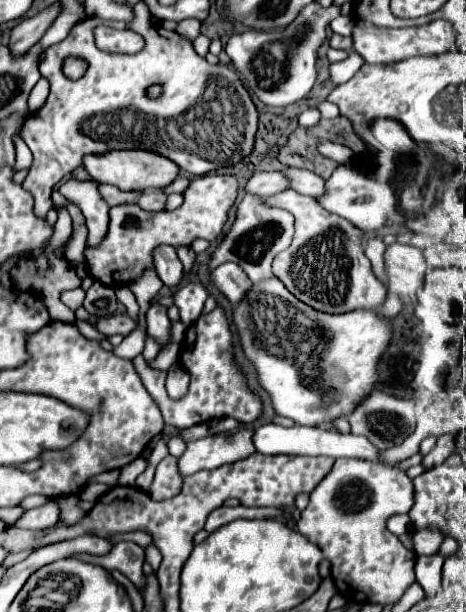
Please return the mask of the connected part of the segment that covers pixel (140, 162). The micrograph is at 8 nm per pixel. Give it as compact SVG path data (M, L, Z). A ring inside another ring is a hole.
M115 150L115 152L101 154L101 156L91 154L83 158L83 168L99 184L113 184L121 190L141 190L141 192L165 188L179 174L179 168L175 168L171 160L163 156L155 156L153 152L143 152L143 150Z

